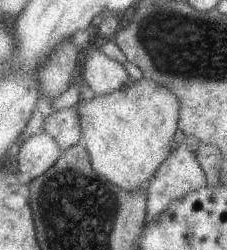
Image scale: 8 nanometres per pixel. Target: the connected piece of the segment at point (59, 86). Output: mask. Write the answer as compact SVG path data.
M69 38L61 48L53 52L53 56L43 64L40 80L42 81L41 93L49 104L63 94L71 86L73 72L77 70L79 48L75 46L73 38Z

